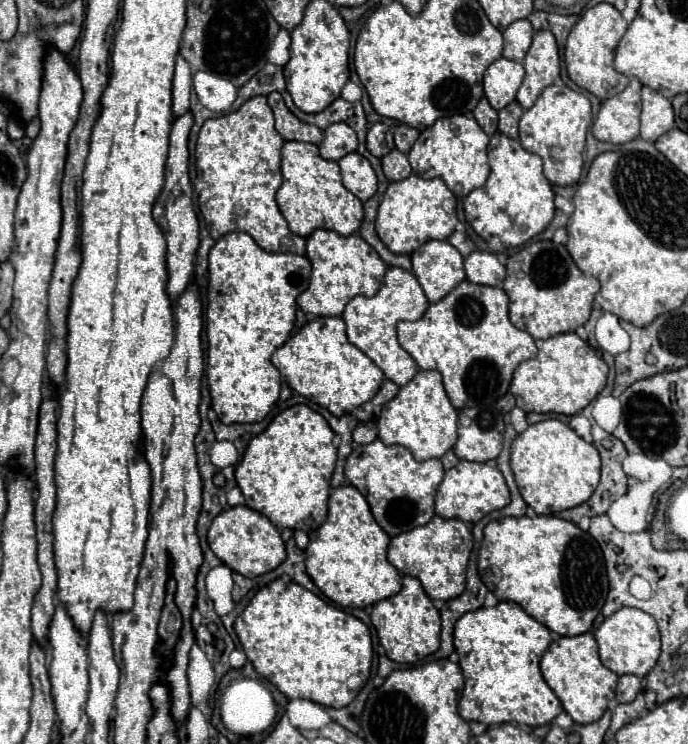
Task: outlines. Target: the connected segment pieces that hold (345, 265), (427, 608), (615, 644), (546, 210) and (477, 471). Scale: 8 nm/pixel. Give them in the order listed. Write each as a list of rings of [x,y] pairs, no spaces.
[[[325,228],[307,236],[307,258],[313,266],[311,282],[309,288],[297,298],[297,304],[303,312],[313,316],[341,316],[353,296],[373,296],[387,272],[387,264],[359,234],[341,236]]]
[[[413,576],[403,578],[403,588],[399,594],[373,605],[371,622],[377,630],[381,646],[385,648],[385,654],[393,662],[413,666],[439,648],[439,634],[441,634],[439,610],[425,594],[421,582],[415,580]]]
[[[621,608],[613,616],[605,618],[605,622],[595,630],[595,640],[599,644],[599,658],[603,666],[607,666],[619,676],[635,674],[639,678],[645,678],[653,670],[661,654],[657,622],[653,620],[653,616],[639,608]]]
[[[495,132],[489,142],[489,166],[491,174],[487,182],[463,200],[465,218],[481,238],[489,240],[491,236],[499,236],[505,246],[521,246],[541,234],[555,214],[555,194],[543,176],[543,162],[537,154],[527,152],[519,140]]]
[[[460,460],[457,466],[445,472],[445,478],[441,482],[441,488],[437,488],[435,494],[435,514],[443,516],[443,518],[457,518],[457,520],[463,520],[463,522],[471,522],[473,524],[473,522],[479,522],[485,514],[489,514],[493,510],[499,510],[499,508],[505,508],[509,503],[510,491],[507,488],[507,484],[505,484],[503,474],[499,472],[499,468],[495,468],[495,466],[491,466],[489,463]]]

